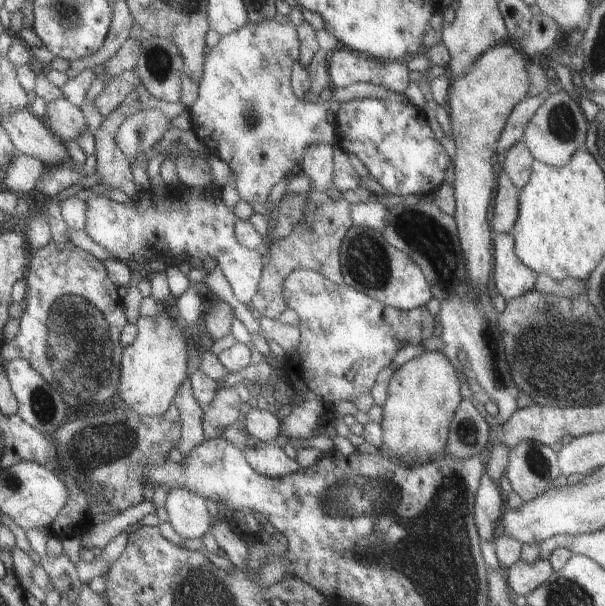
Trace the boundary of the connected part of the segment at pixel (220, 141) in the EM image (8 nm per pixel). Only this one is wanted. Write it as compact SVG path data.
M275 18L274 20L268 20L268 22L262 22L262 24L254 24L250 22L248 25L244 26L244 28L240 28L236 32L232 32L232 34L228 34L226 36L221 37L219 43L212 48L209 57L207 58L207 66L205 67L205 75L203 78L203 83L201 84L199 99L191 106L190 112L192 116L192 129L198 135L198 138L206 143L206 146L214 151L217 154L220 154L221 157L231 162L234 173L236 173L236 183L239 188L239 192L241 198L244 200L248 200L251 203L265 203L268 202L268 196L270 196L270 192L272 192L272 188L278 184L278 182L282 182L284 178L289 178L294 176L295 173L300 172L300 164L304 160L304 156L306 156L306 150L310 148L310 146L314 146L314 144L337 144L338 141L338 129L336 124L330 124L328 122L327 111L331 110L332 102L336 100L340 103L348 102L348 100L362 100L362 98L380 98L380 100L392 100L392 102L400 102L403 96L396 92L395 90L390 90L382 85L370 84L365 82L359 82L358 84L353 84L352 86L333 88L333 97L331 100L320 99L316 100L316 102L310 101L306 102L306 100L298 98L298 94L294 92L294 86L292 86L292 69L294 64L301 62L302 56L302 40L300 38L299 27L294 24L294 22L290 21L288 24L280 24Z

